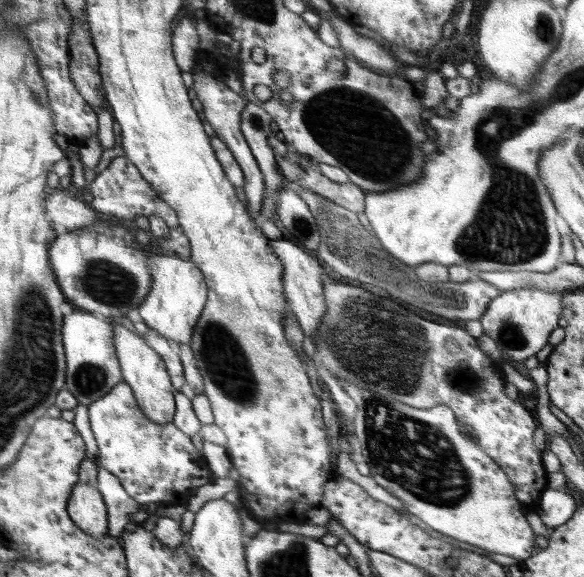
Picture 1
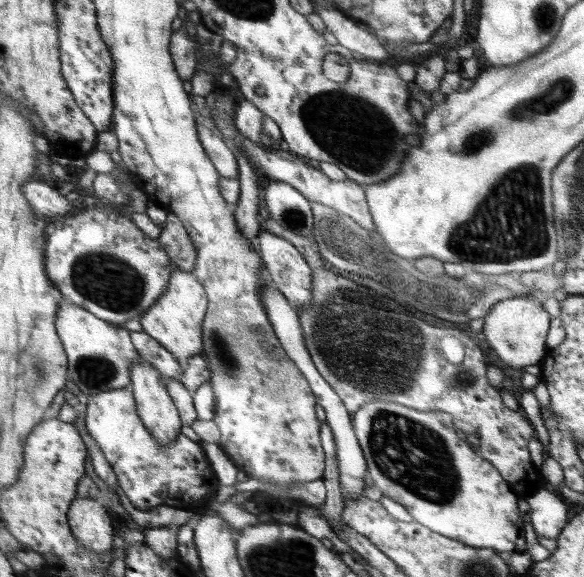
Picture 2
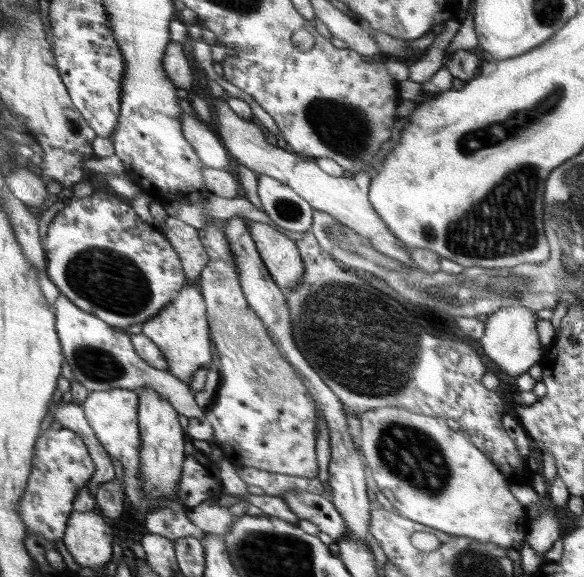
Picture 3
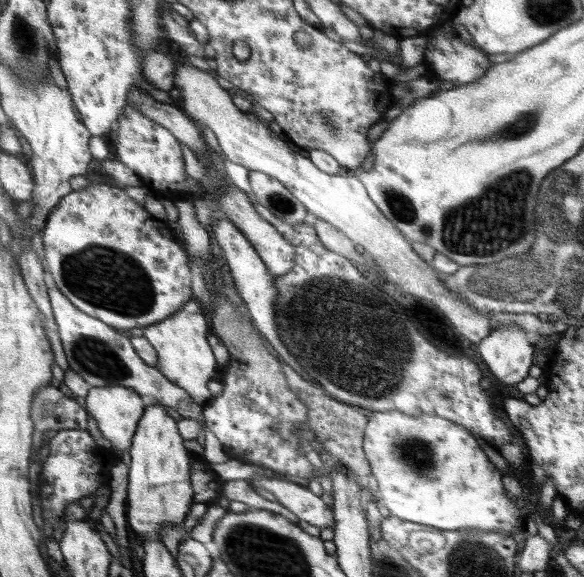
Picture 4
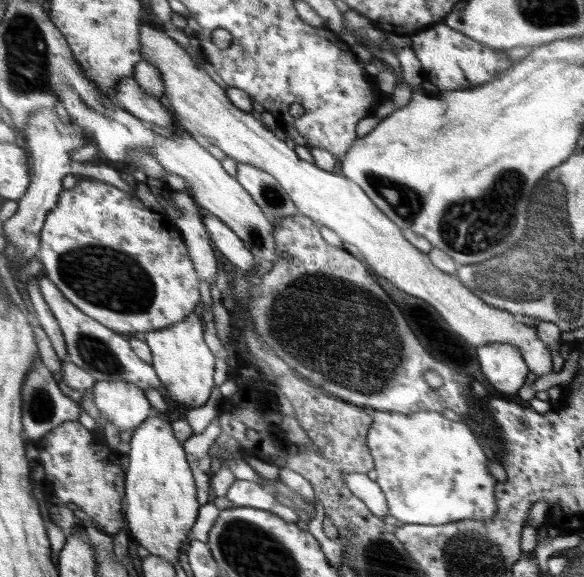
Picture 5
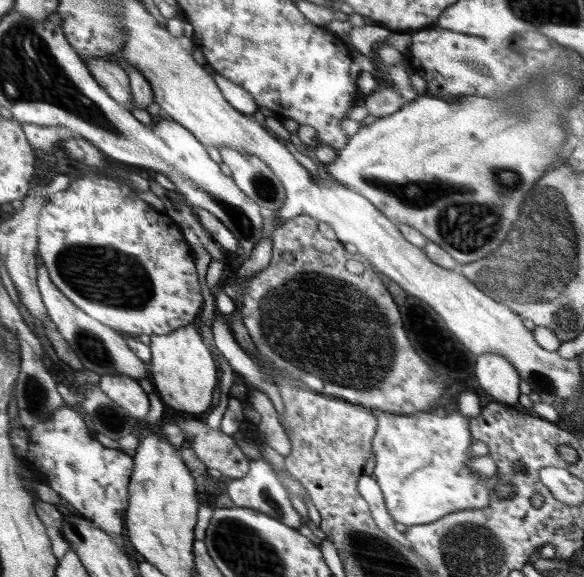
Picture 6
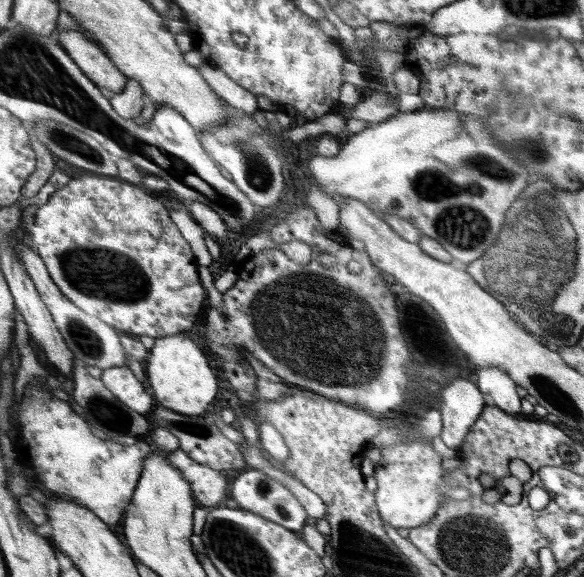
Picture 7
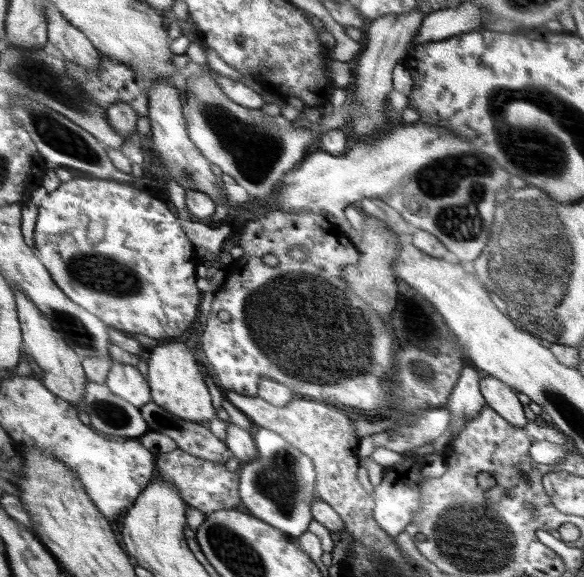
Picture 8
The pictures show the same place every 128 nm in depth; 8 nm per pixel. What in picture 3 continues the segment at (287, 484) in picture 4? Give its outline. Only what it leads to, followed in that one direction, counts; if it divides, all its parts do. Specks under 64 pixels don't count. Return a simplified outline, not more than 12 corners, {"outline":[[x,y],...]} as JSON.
{"outline":[[288,491],[282,497],[298,518],[336,542],[347,535],[342,515],[324,496]]}

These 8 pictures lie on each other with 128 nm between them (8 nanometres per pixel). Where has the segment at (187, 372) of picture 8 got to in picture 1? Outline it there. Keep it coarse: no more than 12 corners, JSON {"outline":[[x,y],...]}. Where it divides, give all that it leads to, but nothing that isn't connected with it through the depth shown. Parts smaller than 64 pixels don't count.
{"outline":[[158,215],[147,219],[156,255],[142,321],[175,346],[190,345],[207,302],[189,258],[163,253]]}

